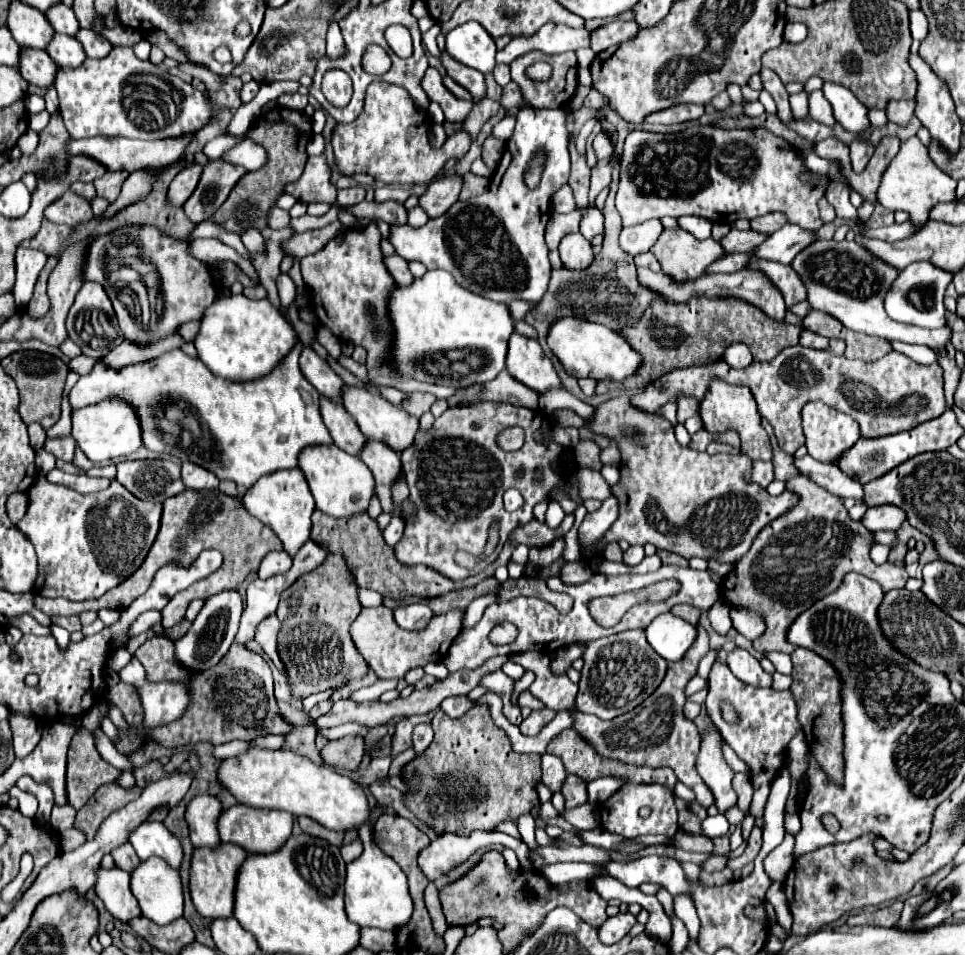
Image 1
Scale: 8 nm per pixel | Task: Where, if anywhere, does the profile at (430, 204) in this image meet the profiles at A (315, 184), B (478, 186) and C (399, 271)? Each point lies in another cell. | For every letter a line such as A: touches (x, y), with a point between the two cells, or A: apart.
A: apart
B: touches (460, 191)
C: apart

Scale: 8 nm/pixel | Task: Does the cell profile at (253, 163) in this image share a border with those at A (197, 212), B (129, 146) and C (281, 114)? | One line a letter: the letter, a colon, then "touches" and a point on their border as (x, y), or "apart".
A: touches (234, 164)
B: apart
C: touches (264, 151)

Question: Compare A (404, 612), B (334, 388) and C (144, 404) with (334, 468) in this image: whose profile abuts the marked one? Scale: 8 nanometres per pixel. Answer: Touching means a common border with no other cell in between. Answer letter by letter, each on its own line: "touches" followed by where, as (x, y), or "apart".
A: apart
B: apart
C: touches (310, 445)

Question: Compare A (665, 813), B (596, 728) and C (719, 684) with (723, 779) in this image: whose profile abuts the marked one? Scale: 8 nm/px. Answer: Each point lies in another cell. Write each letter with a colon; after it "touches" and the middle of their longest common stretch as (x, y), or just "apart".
A: apart
B: touches (698, 772)
C: touches (718, 731)

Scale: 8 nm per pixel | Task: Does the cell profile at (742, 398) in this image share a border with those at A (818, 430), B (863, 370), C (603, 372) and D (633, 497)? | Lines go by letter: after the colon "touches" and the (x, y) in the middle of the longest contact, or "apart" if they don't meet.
A: apart
B: touches (735, 384)
C: apart
D: touches (746, 455)

